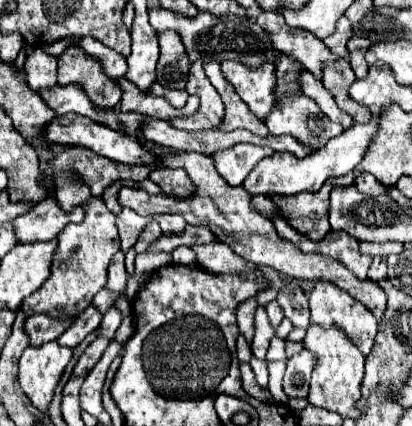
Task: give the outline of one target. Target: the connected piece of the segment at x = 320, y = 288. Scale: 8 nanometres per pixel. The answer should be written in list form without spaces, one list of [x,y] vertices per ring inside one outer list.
[[[318,280],[310,292],[310,320],[324,328],[328,328],[330,324],[340,326],[364,356],[370,352],[370,348],[374,344],[374,336],[378,332],[378,324],[376,324],[372,312],[368,312],[368,308],[364,308],[364,304],[360,304],[356,298],[348,296],[348,292],[336,288],[336,284],[326,284],[324,280]]]

